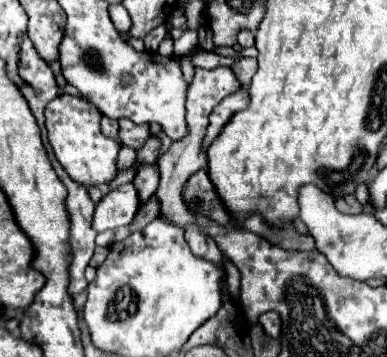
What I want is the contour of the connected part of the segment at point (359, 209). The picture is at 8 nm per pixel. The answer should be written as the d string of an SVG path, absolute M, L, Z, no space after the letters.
M346 196L346 198L336 198L336 208L342 214L362 214L364 206L358 204L356 196Z

